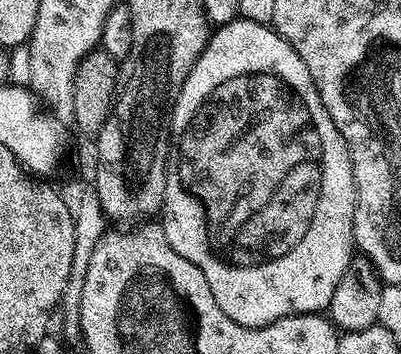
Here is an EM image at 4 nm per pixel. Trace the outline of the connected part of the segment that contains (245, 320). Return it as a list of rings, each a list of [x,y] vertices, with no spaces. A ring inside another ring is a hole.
[[[237,19],[229,25],[219,26],[209,36],[208,45],[194,63],[186,83],[182,83],[182,91],[172,109],[168,178],[162,210],[162,228],[170,247],[178,251],[182,259],[190,259],[190,263],[194,263],[202,275],[206,275],[206,283],[210,283],[210,291],[214,291],[214,303],[218,303],[218,307],[222,307],[222,311],[226,311],[234,323],[261,329],[283,317],[293,317],[295,313],[320,313],[327,310],[328,304],[334,299],[334,287],[338,287],[354,256],[352,232],[355,210],[356,184],[348,148],[338,127],[334,127],[334,119],[330,119],[314,79],[310,79],[310,71],[306,71],[306,63],[302,63],[298,51],[294,51],[286,39],[282,39],[275,29],[267,25]]]

